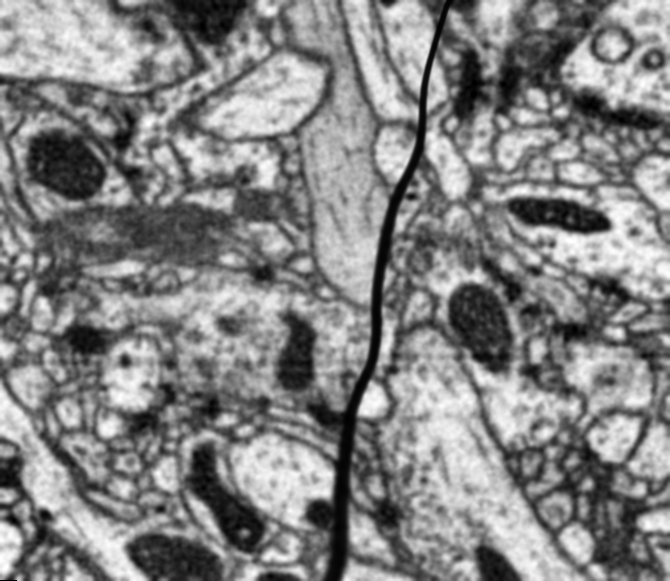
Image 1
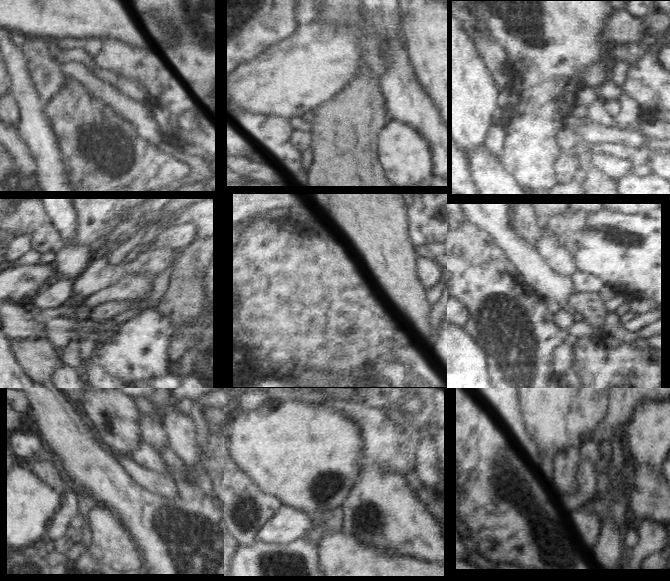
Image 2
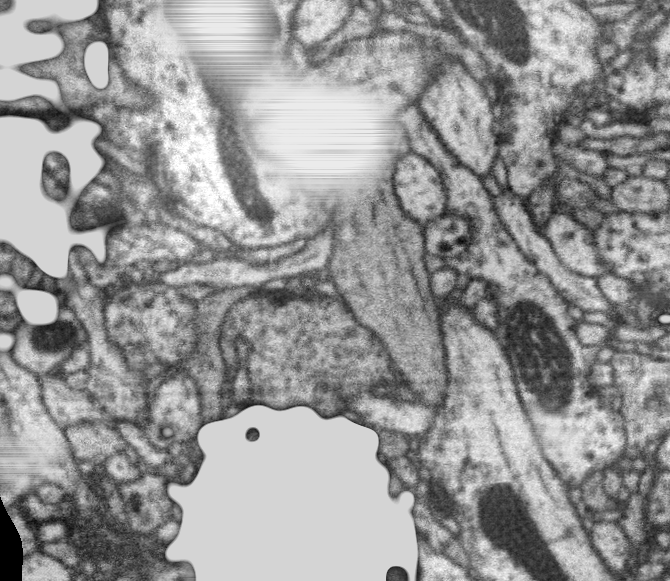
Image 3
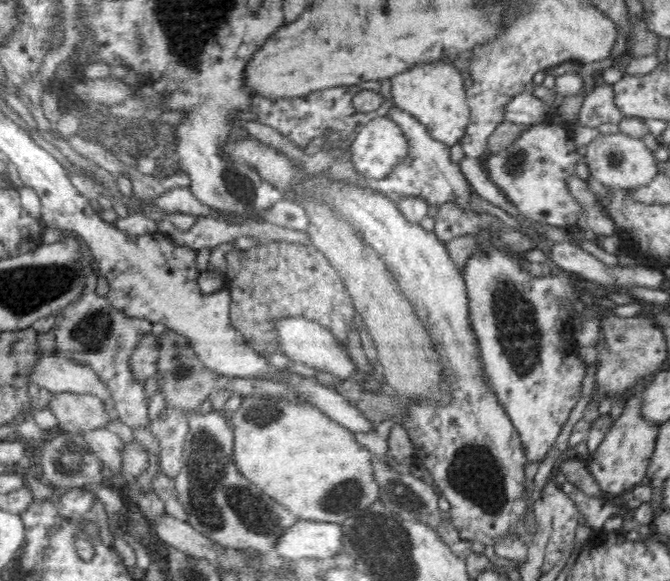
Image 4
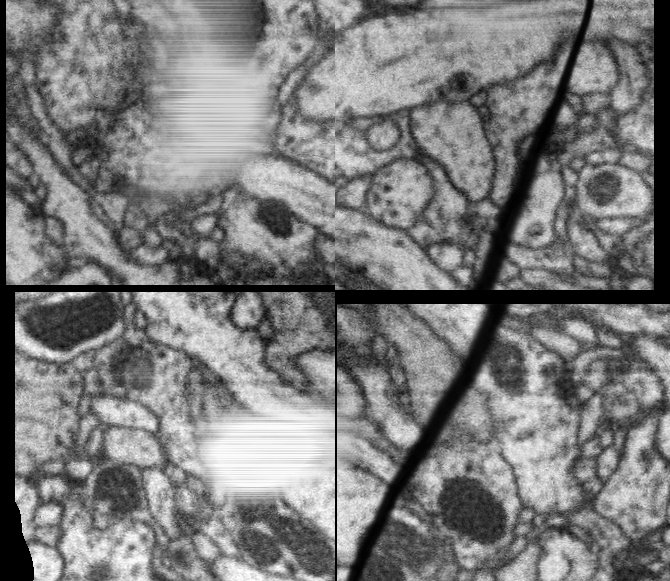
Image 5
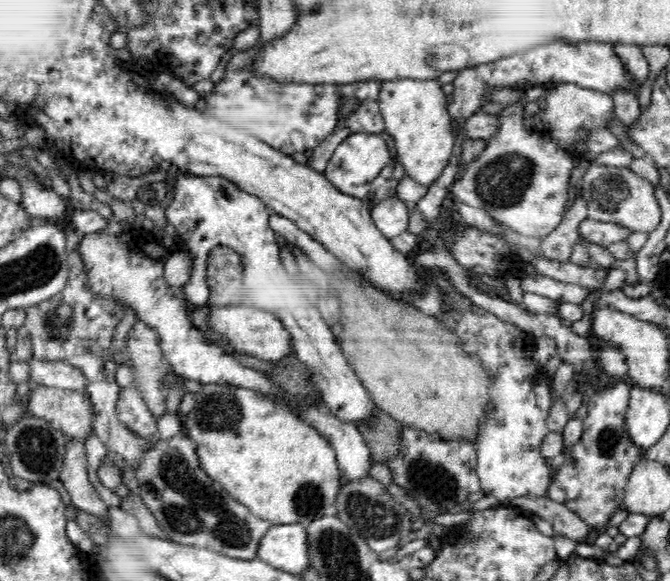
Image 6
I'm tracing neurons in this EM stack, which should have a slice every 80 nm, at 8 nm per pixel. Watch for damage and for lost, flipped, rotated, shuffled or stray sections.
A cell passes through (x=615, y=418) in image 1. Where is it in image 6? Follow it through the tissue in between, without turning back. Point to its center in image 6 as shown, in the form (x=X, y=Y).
(x=648, y=415)

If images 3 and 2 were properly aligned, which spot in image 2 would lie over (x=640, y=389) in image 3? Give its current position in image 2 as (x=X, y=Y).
(x=604, y=379)

